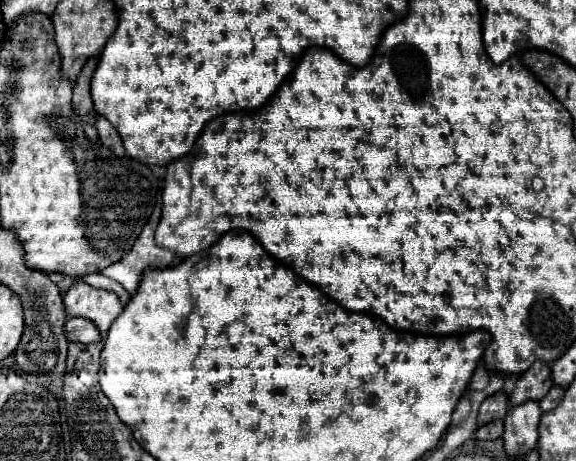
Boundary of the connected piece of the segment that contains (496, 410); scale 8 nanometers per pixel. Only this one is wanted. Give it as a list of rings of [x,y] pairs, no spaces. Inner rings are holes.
[[[499,391],[499,393],[487,397],[487,401],[481,403],[479,425],[495,421],[495,419],[503,419],[507,411],[509,411],[509,395],[505,391]]]

